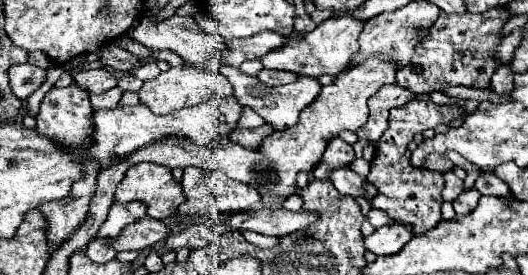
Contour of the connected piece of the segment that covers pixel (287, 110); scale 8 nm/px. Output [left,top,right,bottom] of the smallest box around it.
[219,67,321,131]

